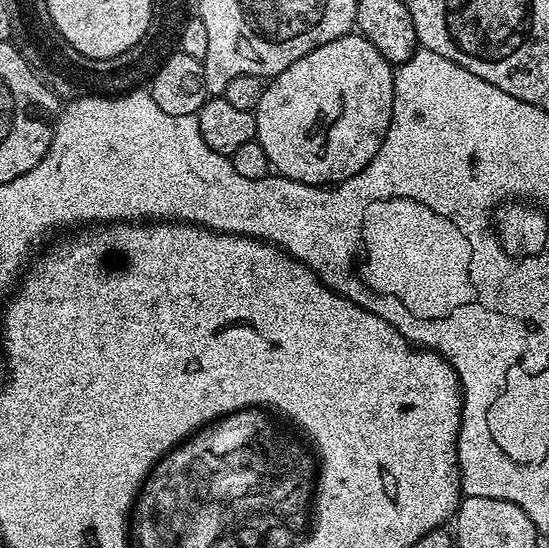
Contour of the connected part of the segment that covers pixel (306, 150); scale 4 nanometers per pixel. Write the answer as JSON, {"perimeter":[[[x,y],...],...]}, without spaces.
{"perimeter":[[[358,33],[337,37],[337,41],[329,41],[329,45],[321,45],[310,51],[305,57],[293,61],[293,65],[289,65],[289,69],[285,69],[280,75],[274,76],[264,86],[261,101],[253,112],[257,141],[265,149],[272,168],[278,174],[285,176],[286,179],[316,185],[334,185],[361,173],[361,169],[365,169],[365,165],[369,165],[369,161],[373,161],[373,157],[377,157],[377,149],[381,149],[381,141],[385,141],[385,133],[389,129],[393,117],[394,80],[395,73],[392,64],[388,63],[385,57],[381,57],[381,53],[377,53],[377,49],[373,49],[373,45],[365,36]]]}

